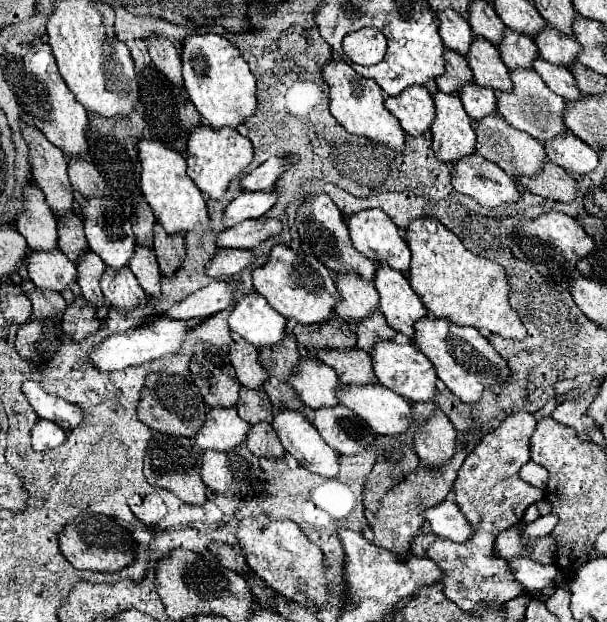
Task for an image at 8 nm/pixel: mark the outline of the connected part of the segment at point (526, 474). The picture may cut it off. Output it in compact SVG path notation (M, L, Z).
M530 461L530 465L524 465L524 469L520 469L520 477L522 477L526 483L544 489L544 487L546 487L546 481L548 481L548 471L546 471L544 467L536 465L534 461Z

